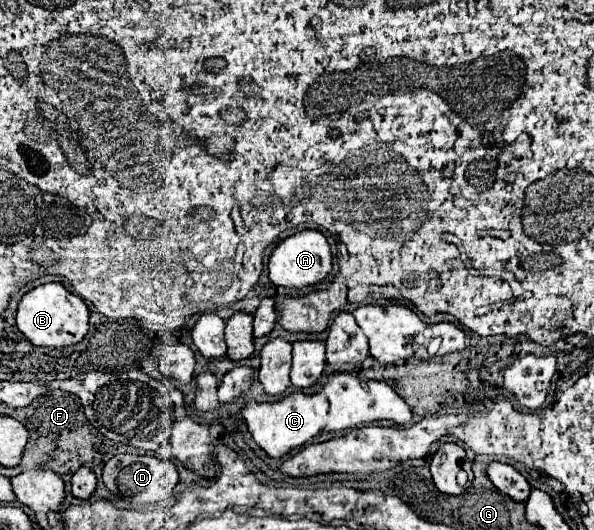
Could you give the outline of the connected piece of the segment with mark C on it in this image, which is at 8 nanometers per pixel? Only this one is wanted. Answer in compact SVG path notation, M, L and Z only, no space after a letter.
M333 373L327 377L327 383L319 393L307 395L295 391L279 401L271 403L257 403L249 401L241 409L247 427L261 449L273 459L289 453L289 449L301 447L311 437L319 435L321 431L345 431L353 427L361 427L373 421L389 419L395 425L405 425L413 419L409 405L393 391L393 387L385 381L367 381L349 375L349 373Z

